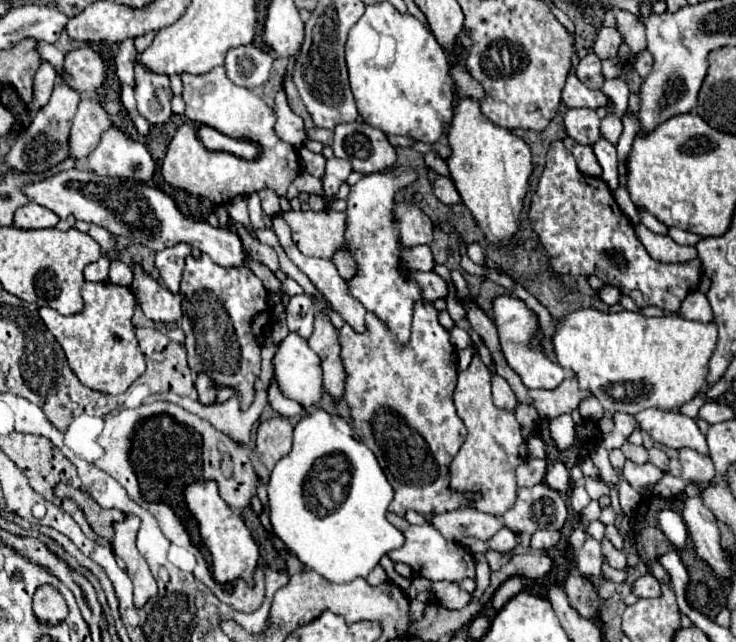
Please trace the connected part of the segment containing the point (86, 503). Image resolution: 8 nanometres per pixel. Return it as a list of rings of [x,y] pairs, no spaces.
[[[59,483],[57,489],[55,489],[57,497],[67,497],[71,501],[77,503],[77,507],[85,513],[85,519],[89,521],[89,525],[93,527],[93,531],[99,535],[99,537],[105,537],[105,539],[113,539],[113,519],[115,521],[121,521],[125,515],[117,509],[101,509],[85,491],[81,489],[73,489],[65,483]]]

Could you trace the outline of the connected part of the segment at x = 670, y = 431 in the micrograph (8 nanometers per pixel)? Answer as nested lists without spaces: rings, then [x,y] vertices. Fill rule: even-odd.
[[[645,409],[637,413],[635,419],[643,431],[647,431],[657,443],[663,443],[665,447],[689,447],[701,455],[709,455],[705,435],[699,431],[695,419],[681,415],[679,409]]]

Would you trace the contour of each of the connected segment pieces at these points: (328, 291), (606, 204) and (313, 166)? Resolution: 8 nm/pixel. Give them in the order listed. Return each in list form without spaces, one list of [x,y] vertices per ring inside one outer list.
[[[279,215],[273,219],[273,231],[275,231],[277,239],[279,239],[279,245],[285,249],[287,257],[311,279],[311,283],[317,287],[317,291],[319,291],[323,297],[327,297],[327,301],[333,305],[333,309],[335,309],[357,333],[363,333],[363,331],[365,331],[365,321],[363,321],[363,319],[365,319],[367,309],[365,309],[359,301],[355,301],[355,299],[349,295],[347,285],[345,285],[345,281],[339,277],[335,265],[333,265],[329,259],[317,259],[317,257],[307,257],[307,255],[303,255],[303,253],[297,249],[297,245],[291,241],[291,229],[289,229],[289,225],[287,225],[285,219],[279,217]]]
[[[553,141],[547,151],[547,165],[531,199],[529,221],[549,251],[551,269],[557,275],[597,275],[605,285],[629,295],[639,307],[657,305],[667,311],[677,311],[685,295],[699,285],[699,259],[679,265],[665,265],[651,259],[605,181],[583,175],[575,157],[561,141]]]
[[[301,149],[299,151],[299,161],[301,161],[301,167],[303,167],[303,171],[307,171],[307,173],[311,173],[313,177],[323,177],[325,175],[325,157],[323,155],[315,155],[315,153],[311,153],[309,149]]]

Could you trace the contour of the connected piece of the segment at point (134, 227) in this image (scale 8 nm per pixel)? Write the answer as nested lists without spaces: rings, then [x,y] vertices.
[[[69,169],[45,177],[41,181],[27,183],[21,187],[21,191],[31,201],[51,209],[55,215],[59,215],[59,219],[67,219],[69,215],[73,215],[75,219],[103,227],[113,235],[123,235],[135,243],[147,245],[153,251],[163,251],[167,247],[185,241],[191,247],[197,247],[203,253],[207,253],[215,263],[223,267],[247,267],[251,259],[249,251],[243,247],[237,233],[233,233],[231,229],[219,229],[211,227],[209,223],[199,223],[183,217],[169,195],[145,183],[101,177],[93,171]]]

